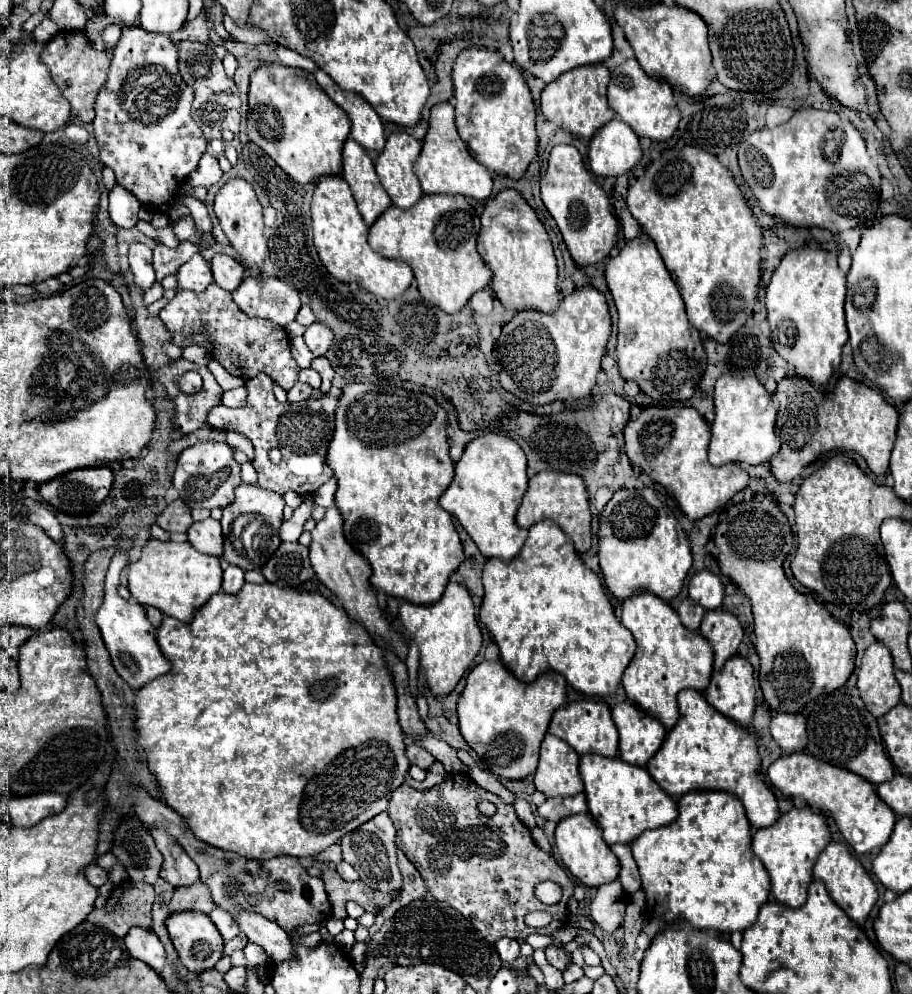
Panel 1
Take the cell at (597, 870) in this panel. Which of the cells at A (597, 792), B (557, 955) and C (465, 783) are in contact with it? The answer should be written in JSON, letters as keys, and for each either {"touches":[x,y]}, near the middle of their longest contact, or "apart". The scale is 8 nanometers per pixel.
{"A":{"touches":[600,828]},"B":"apart","C":{"touches":[567,870]}}

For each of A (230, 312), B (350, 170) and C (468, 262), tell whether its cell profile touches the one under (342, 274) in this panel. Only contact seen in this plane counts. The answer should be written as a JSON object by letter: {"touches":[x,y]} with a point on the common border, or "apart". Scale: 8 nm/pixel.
{"A":"apart","B":{"touches":[354,200]},"C":{"touches":[387,256]}}

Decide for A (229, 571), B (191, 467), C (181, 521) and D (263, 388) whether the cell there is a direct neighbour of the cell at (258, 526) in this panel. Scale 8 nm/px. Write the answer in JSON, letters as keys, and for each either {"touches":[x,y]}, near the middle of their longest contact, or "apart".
{"A":{"touches":[234,564]},"B":{"touches":[234,495]},"C":"apart","D":{"touches":[268,490]}}

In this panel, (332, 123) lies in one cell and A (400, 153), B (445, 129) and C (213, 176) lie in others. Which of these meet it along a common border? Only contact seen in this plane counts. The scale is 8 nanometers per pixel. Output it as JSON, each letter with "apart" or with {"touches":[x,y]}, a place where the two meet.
{"A":"apart","B":"apart","C":"apart"}

